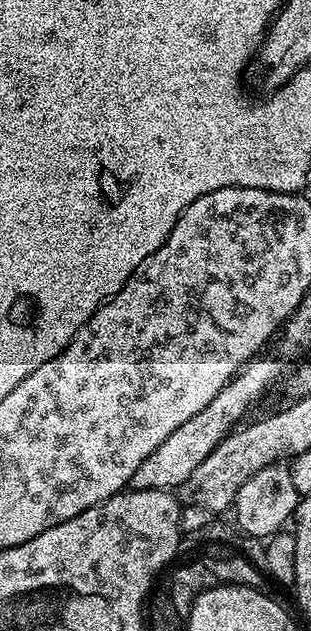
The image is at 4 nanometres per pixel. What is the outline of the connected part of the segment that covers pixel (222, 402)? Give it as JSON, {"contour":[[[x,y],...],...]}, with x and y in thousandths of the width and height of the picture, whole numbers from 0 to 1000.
{"contour":[[[826,564],[810,567],[743,601],[740,609],[720,618],[698,621],[698,628],[682,637],[659,640],[659,647],[646,653],[633,653],[633,659],[621,659],[621,666],[595,666],[595,672],[582,672],[582,678],[569,678],[569,685],[556,685],[556,691],[543,691],[543,697],[524,699],[518,710],[479,716],[479,723],[453,735],[453,742],[441,742],[441,748],[428,748],[418,775],[550,780],[582,767],[595,767],[595,761],[608,761],[611,751],[646,737],[646,729],[659,729],[659,723],[672,723],[672,716],[685,716],[704,708],[711,697],[723,697],[733,688],[746,686],[791,664],[781,661],[791,659],[794,648],[817,637],[833,635],[900,596],[910,586],[900,571],[884,564],[842,567]]]}

